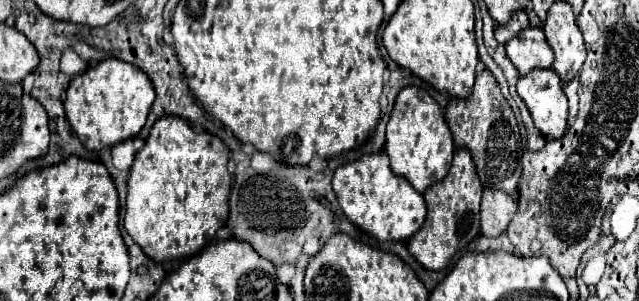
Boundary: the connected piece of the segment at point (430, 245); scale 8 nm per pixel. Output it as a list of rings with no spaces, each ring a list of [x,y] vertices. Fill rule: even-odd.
[[[461,148],[453,156],[453,166],[451,166],[449,174],[441,182],[429,186],[423,192],[423,198],[427,204],[427,218],[425,218],[425,224],[421,226],[421,230],[415,236],[411,236],[411,240],[407,242],[411,256],[423,268],[427,268],[427,270],[447,268],[453,254],[459,248],[465,248],[471,240],[475,240],[479,236],[481,194],[483,194],[483,188],[479,184],[471,154],[465,148]]]

